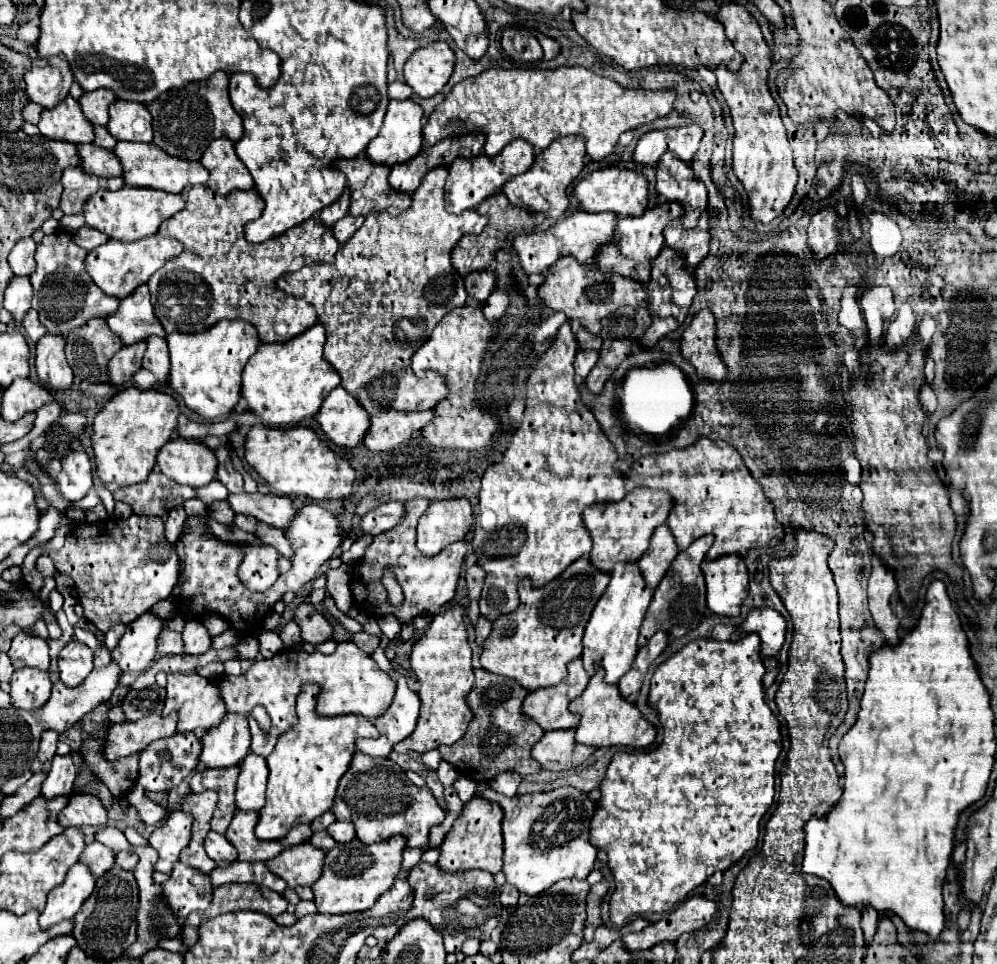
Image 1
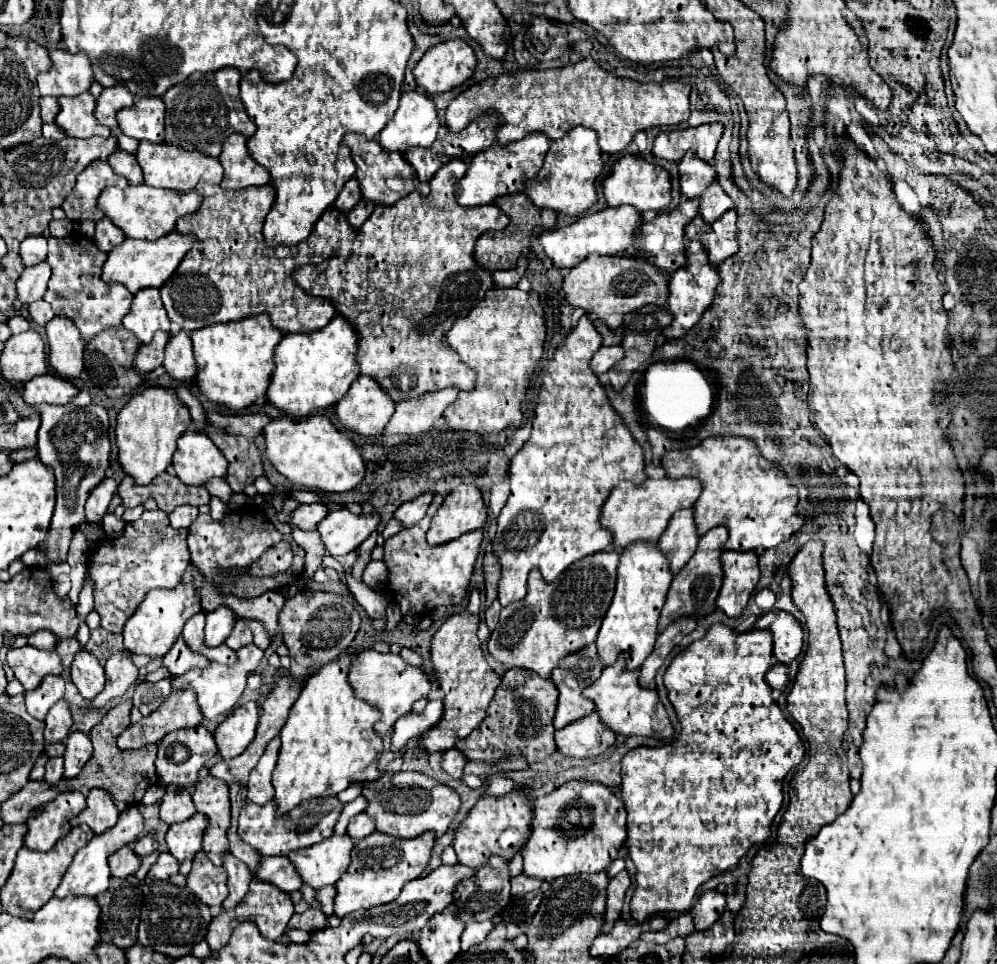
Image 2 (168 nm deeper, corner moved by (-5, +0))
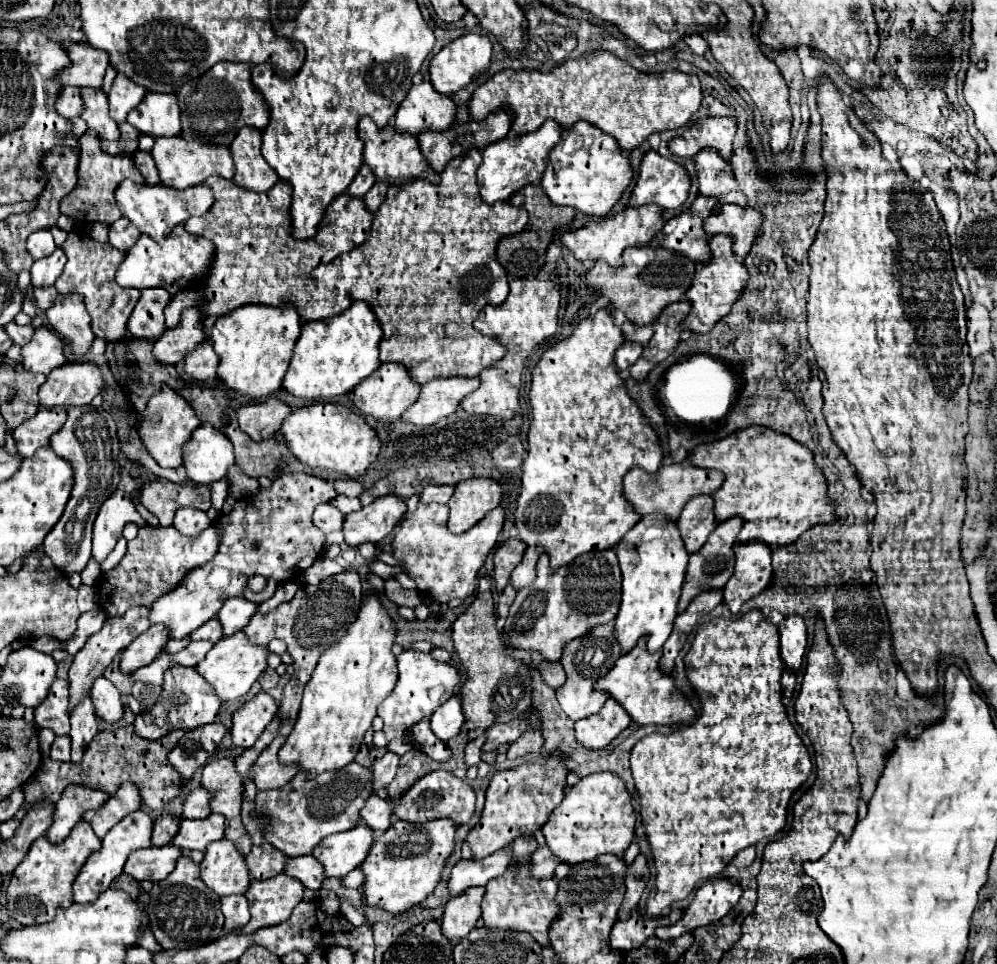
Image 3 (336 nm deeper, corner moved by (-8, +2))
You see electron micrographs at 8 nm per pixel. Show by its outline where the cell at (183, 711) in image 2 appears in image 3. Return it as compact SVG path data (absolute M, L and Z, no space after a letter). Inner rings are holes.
M171 664L171 668L165 672L161 696L163 698L159 698L157 704L141 710L141 714L137 714L135 718L135 732L147 740L163 738L173 730L193 730L211 724L215 722L215 716L221 708L221 700L207 684L207 680L203 680L203 676L195 668L185 668L181 664Z

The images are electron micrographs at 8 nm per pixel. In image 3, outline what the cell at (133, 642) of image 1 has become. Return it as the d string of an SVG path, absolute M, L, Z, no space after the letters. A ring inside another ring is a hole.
M285 472L273 480L269 490L259 488L257 494L237 500L237 506L215 522L219 532L223 532L217 556L211 560L211 564L189 572L187 580L183 580L179 588L155 600L149 614L151 624L171 628L171 638L185 638L211 620L227 598L243 596L257 604L269 600L281 582L303 574L323 554L325 534L313 526L311 514L317 504L337 498L337 494L339 492L335 490L333 482L319 476ZM251 576L263 576L267 586L261 592L249 590L247 582Z

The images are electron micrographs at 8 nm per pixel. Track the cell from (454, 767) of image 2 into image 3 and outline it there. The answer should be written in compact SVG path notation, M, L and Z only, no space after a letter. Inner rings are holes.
M481 736L481 738L475 738L475 740L471 740L467 744L467 748L465 748L465 762L467 762L467 766L475 766L475 764L481 762L481 748L483 748L485 740L487 738Z

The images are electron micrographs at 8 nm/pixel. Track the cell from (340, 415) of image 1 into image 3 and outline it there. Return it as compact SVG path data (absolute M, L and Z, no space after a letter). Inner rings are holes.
M385 362L377 368L377 372L367 376L367 380L363 380L355 388L355 406L365 416L375 416L381 420L397 420L419 398L419 390L421 386L411 378L411 372L407 372L403 364Z

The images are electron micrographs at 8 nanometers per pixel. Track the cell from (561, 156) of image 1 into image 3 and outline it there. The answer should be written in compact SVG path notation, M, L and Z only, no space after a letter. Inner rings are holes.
M577 122L563 130L561 142L551 150L549 162L541 180L545 194L559 206L571 206L589 216L603 218L621 200L633 180L629 158L619 148L617 140L589 122Z

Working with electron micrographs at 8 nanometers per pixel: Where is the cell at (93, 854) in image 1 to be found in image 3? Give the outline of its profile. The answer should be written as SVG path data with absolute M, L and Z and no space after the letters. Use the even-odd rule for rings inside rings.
M175 844L139 850L129 856L125 864L125 874L133 876L137 882L159 882L175 870L179 858L181 848L177 848Z

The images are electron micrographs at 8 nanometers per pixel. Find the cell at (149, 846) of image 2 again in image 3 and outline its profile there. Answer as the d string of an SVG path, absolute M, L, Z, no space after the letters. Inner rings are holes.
M163 812L161 816L157 816L155 832L153 832L153 844L155 846L169 844L173 840L173 836L177 834L181 820L183 820L181 816L175 816L175 814L169 814L169 812Z

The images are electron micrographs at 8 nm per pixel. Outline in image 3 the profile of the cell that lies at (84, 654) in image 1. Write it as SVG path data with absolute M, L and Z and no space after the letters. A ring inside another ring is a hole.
M99 676L93 686L91 686L91 696L93 696L93 704L97 708L97 716L103 718L105 722L119 722L123 718L123 698L119 694L119 690L105 680L105 676Z

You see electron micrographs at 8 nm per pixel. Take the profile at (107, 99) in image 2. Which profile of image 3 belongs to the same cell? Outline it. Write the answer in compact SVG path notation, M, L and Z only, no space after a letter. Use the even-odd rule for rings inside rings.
M117 74L117 78L113 80L113 86L109 90L109 112L111 118L121 124L127 114L145 98L147 88L135 84L131 78Z

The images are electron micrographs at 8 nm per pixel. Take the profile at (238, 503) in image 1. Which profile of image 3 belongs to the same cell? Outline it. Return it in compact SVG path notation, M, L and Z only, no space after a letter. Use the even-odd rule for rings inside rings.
M319 504L319 508L315 508L315 512L313 512L313 524L323 532L341 530L343 528L343 520L345 520L345 514L341 514L331 504Z

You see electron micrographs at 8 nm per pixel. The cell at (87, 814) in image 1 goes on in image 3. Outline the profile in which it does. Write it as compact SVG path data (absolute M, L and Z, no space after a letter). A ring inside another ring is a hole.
M125 782L117 790L117 794L113 794L111 800L107 800L107 804L103 804L103 808L85 812L83 820L93 826L95 834L99 838L103 838L119 820L123 820L127 814L139 810L141 804L143 802L141 802L139 788L135 788L133 782Z

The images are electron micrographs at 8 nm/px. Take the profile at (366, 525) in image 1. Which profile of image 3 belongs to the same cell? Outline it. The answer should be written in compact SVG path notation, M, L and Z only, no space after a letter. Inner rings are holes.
M441 484L441 486L425 486L421 492L421 502L439 502L439 504L447 504L449 498L453 496L453 486Z

